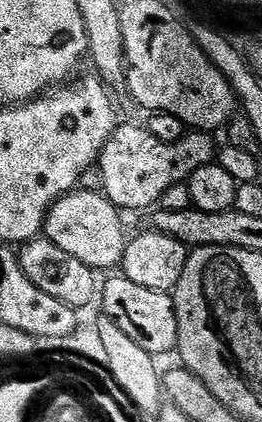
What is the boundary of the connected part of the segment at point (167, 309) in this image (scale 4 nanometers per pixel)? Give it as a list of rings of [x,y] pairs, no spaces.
[[[124,277],[117,278],[110,279],[107,283],[105,280],[101,284],[101,314],[116,325],[120,325],[120,330],[126,336],[132,337],[132,341],[136,341],[136,345],[140,345],[140,349],[144,349],[148,354],[161,357],[169,351],[173,352],[178,346],[178,318],[173,294],[169,291],[144,289]]]

